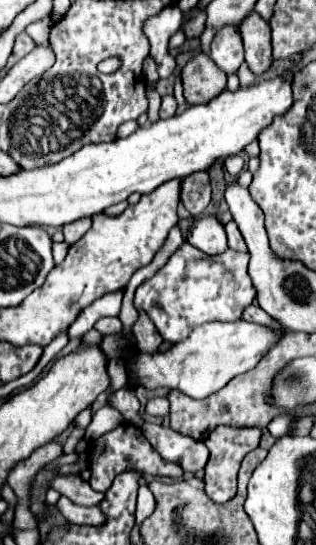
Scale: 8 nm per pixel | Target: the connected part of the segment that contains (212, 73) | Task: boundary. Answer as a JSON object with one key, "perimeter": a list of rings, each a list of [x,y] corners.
{"perimeter":[[[200,53],[182,69],[182,85],[188,105],[206,105],[226,89],[226,75]]]}

